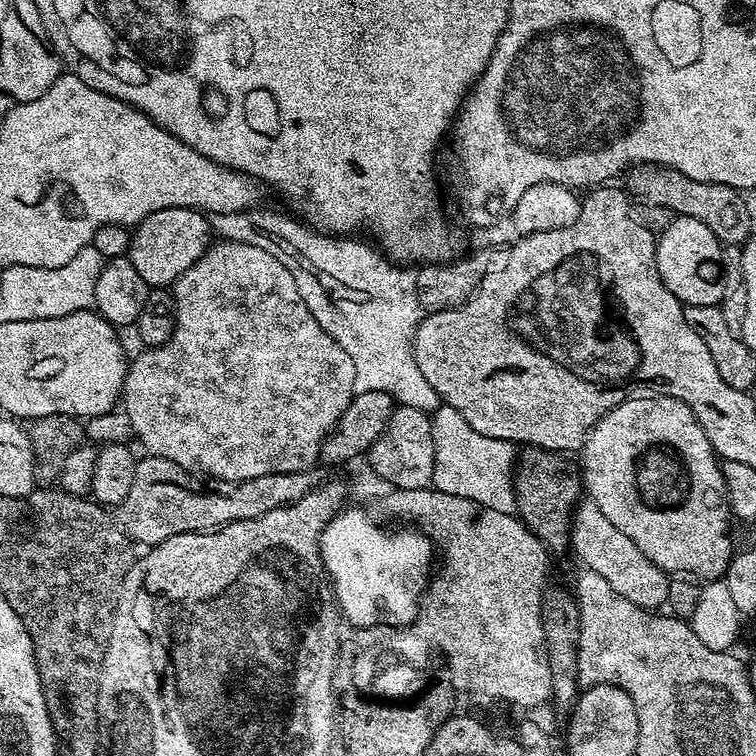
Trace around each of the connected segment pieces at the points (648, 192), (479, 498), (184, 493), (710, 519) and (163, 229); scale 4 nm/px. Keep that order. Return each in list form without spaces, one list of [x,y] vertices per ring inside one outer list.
[[[633,164],[627,169],[623,180],[623,187],[629,197],[637,196],[637,201],[654,206],[666,206],[666,210],[670,210],[676,216],[698,218],[702,226],[710,226],[710,230],[719,238],[721,245],[740,246],[753,235],[754,222],[744,205],[744,196],[735,188],[725,184],[691,180],[686,178],[686,174],[665,164]]]
[[[441,403],[431,413],[430,419],[434,438],[432,484],[435,488],[458,498],[470,498],[470,502],[478,502],[490,510],[515,513],[513,471],[518,452],[512,441],[486,438],[486,434],[478,434],[478,430],[474,430],[470,422],[458,414],[458,410],[445,403]]]
[[[148,454],[136,461],[130,494],[126,494],[124,501],[118,505],[118,523],[128,533],[129,540],[137,545],[151,546],[162,543],[174,534],[211,532],[239,520],[258,518],[270,510],[278,510],[278,506],[298,502],[298,498],[317,487],[321,479],[321,473],[309,470],[286,474],[262,474],[262,478],[212,486],[216,488],[203,488],[200,485],[203,483],[194,478],[193,473],[184,471],[166,458]]]
[[[659,394],[633,395],[631,398],[622,401],[618,406],[614,406],[614,410],[607,412],[588,431],[588,436],[584,440],[582,449],[583,456],[582,488],[587,499],[594,501],[598,506],[598,510],[602,510],[602,514],[606,514],[606,518],[610,518],[610,522],[614,522],[614,526],[618,526],[618,530],[622,530],[622,534],[626,534],[626,538],[630,538],[630,542],[634,542],[634,546],[638,546],[638,550],[642,550],[642,554],[646,554],[646,558],[650,558],[650,562],[654,562],[654,566],[658,566],[669,574],[687,574],[700,582],[718,580],[725,575],[728,564],[731,563],[734,555],[732,540],[728,537],[730,509],[726,482],[720,469],[721,461],[716,453],[712,451],[710,442],[704,433],[704,427],[700,425],[698,418],[694,418],[694,410],[690,410],[690,406],[686,406],[686,402],[682,402],[673,396]]]
[[[167,208],[150,214],[131,229],[128,260],[149,288],[168,288],[190,268],[213,243],[214,233],[205,213],[194,208]]]

